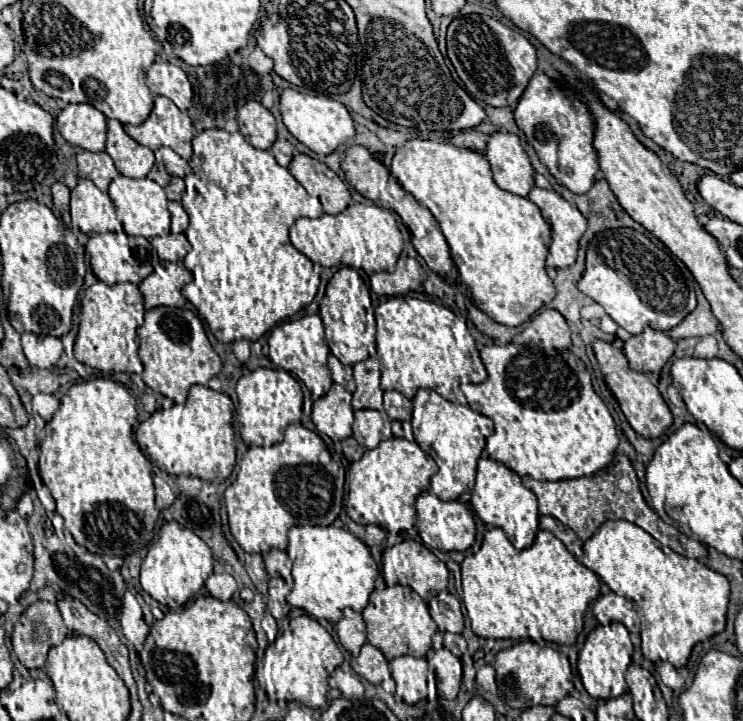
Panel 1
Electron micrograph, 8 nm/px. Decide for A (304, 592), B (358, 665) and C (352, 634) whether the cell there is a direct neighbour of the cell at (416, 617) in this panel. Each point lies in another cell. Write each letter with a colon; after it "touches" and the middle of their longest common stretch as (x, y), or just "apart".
A: touches (368, 601)
B: touches (378, 649)
C: touches (365, 626)

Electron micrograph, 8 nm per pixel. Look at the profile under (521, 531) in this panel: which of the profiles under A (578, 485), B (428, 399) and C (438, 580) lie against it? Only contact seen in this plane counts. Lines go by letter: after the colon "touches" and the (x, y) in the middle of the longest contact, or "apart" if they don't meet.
A: touches (533, 493)
B: touches (476, 472)
C: apart

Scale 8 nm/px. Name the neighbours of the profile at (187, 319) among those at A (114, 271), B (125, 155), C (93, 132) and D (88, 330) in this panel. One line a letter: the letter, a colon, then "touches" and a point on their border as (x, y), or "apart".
A: apart
B: apart
C: apart
D: touches (138, 344)

